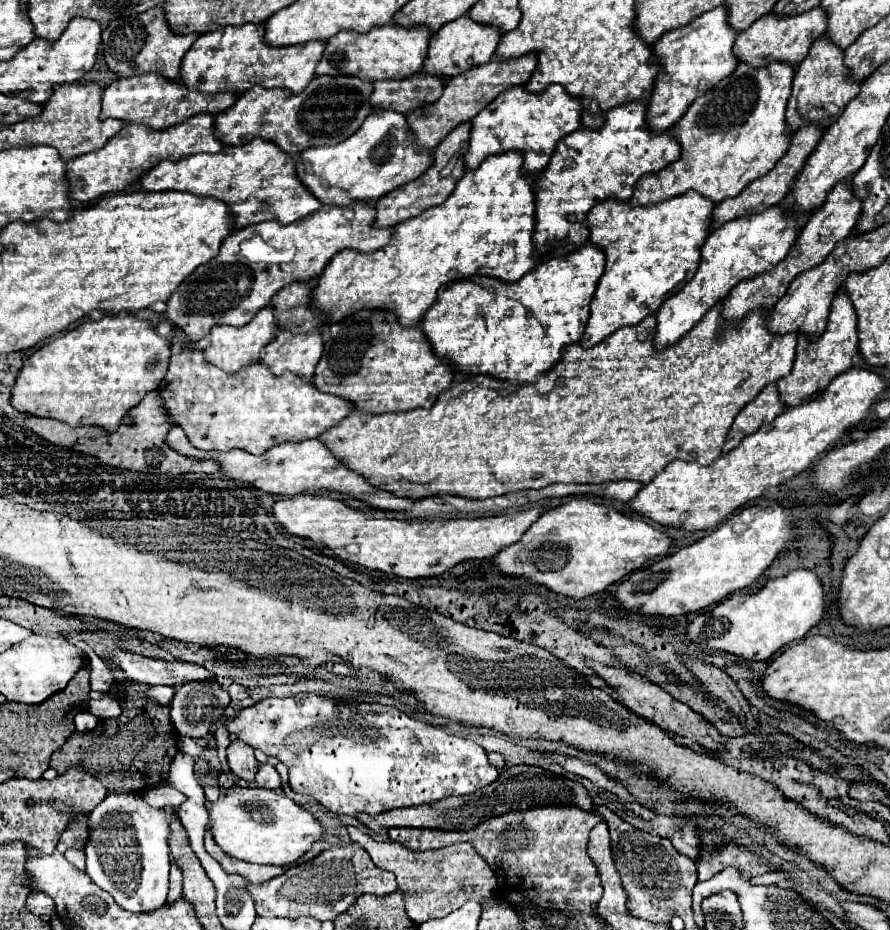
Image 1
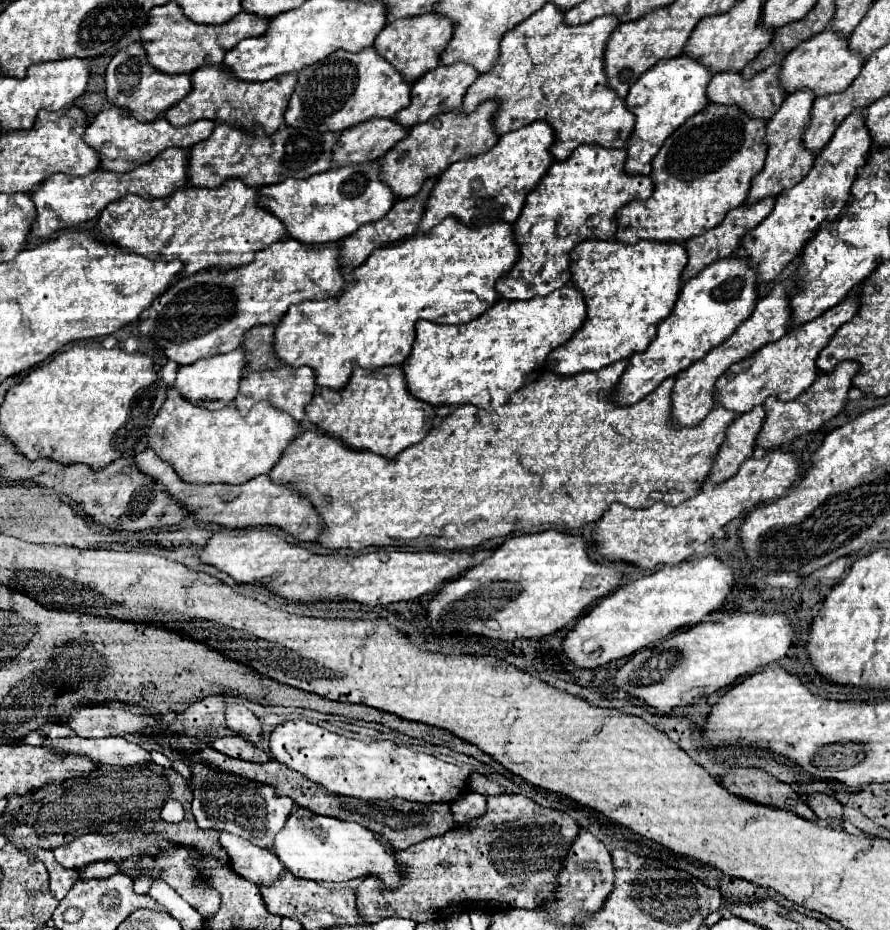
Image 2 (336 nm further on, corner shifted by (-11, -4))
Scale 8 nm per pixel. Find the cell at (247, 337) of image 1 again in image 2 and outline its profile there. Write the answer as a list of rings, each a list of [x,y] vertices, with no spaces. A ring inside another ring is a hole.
[[[237,348],[229,354],[221,354],[221,356],[211,356],[205,360],[197,360],[191,366],[181,366],[179,374],[177,374],[177,382],[171,386],[173,390],[177,390],[185,400],[205,406],[209,410],[221,408],[229,402],[233,402],[233,398],[237,396],[239,390],[239,380],[245,374],[245,350]],[[209,404],[217,404],[217,406],[209,406]]]

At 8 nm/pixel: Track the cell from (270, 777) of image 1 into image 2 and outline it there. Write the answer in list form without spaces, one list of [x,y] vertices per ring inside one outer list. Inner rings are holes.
[[[201,762],[193,764],[191,772],[193,772],[191,784],[195,784],[193,816],[201,828],[215,828],[219,832],[231,832],[249,842],[255,842],[255,846],[261,846],[265,850],[273,848],[273,838],[277,830],[285,826],[285,820],[289,818],[293,810],[291,798],[279,796],[275,788],[267,784],[257,784],[247,778],[217,772]]]

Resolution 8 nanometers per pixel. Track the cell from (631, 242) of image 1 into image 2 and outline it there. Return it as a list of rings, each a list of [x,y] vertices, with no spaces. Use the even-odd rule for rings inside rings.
[[[581,242],[571,254],[571,280],[587,302],[587,318],[569,342],[549,354],[545,360],[547,372],[557,376],[595,372],[613,362],[627,360],[637,352],[645,352],[655,338],[657,324],[675,306],[685,262],[687,252],[679,242]]]

